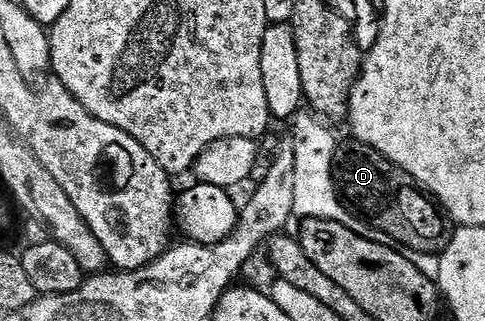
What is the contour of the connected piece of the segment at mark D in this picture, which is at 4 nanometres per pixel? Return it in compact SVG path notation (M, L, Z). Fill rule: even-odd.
M357 140L349 141L346 143L343 141L336 146L333 167L334 183L346 206L367 225L378 229L385 235L392 236L404 248L414 249L420 253L441 255L450 242L451 236L451 231L446 230L448 222L443 211L419 189L414 178L408 176L408 172L404 172L399 166L392 164L392 160L388 160L380 152L376 152L376 148Z

